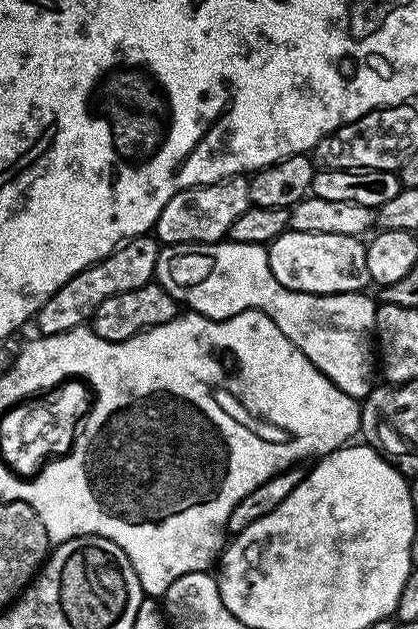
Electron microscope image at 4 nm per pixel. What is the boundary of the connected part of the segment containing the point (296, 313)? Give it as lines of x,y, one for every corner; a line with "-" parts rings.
227,239
214,241
210,245
198,243
178,243
163,246
158,255
158,267
154,278
155,284
161,285
172,298
191,312
201,313
215,321
225,321
227,317
238,315
247,309
262,311
274,323
278,323
278,331
310,359
346,395
363,399
374,387
372,368
378,365
378,357
374,352
374,334
376,332
377,302
367,296
367,292
358,293
303,293
282,287
278,279
274,279
274,271
270,271
268,251
263,245
254,243
234,243

